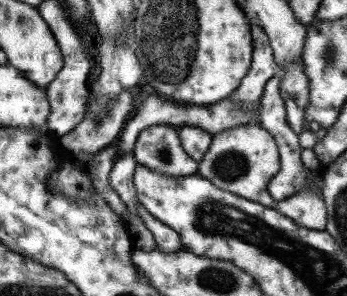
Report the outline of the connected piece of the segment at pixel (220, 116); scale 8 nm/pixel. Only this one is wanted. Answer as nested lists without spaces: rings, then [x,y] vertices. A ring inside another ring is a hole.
[[[149,96],[145,98],[143,102],[140,102],[137,106],[135,113],[131,115],[128,120],[123,125],[121,129],[121,134],[119,134],[119,143],[117,145],[117,155],[127,154],[131,151],[135,142],[136,137],[139,132],[145,130],[152,126],[157,126],[157,124],[169,125],[169,126],[184,126],[188,125],[191,127],[201,128],[204,132],[209,135],[222,132],[226,129],[233,129],[234,127],[239,127],[240,125],[246,125],[250,123],[256,123],[256,110],[251,110],[251,112],[243,112],[239,110],[239,106],[235,106],[235,102],[231,102],[230,97],[227,99],[221,99],[220,102],[207,105],[205,107],[195,107],[195,106],[173,106],[173,104],[167,104],[163,102],[161,98],[157,96]]]

